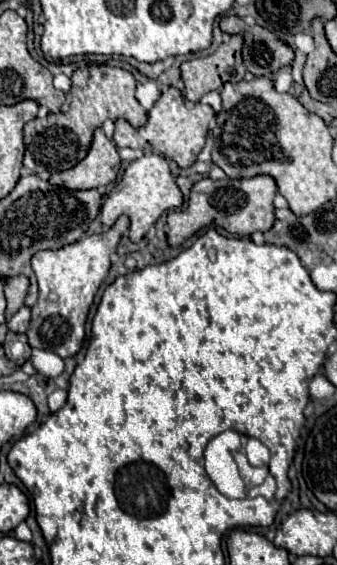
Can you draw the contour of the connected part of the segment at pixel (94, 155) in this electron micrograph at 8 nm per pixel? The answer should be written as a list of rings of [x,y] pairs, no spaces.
[[[102,127],[94,131],[88,155],[72,169],[52,173],[50,183],[66,189],[96,189],[116,179],[120,171],[120,157],[116,145],[104,135]]]

